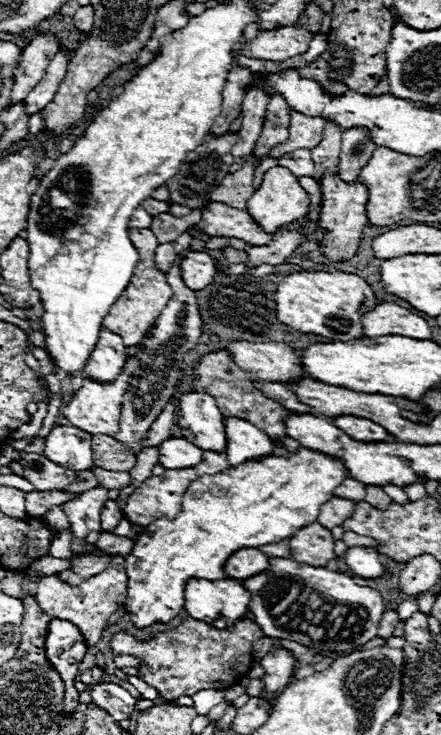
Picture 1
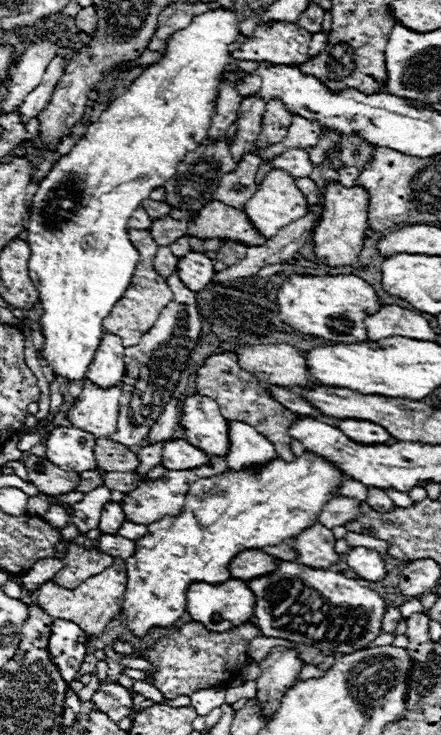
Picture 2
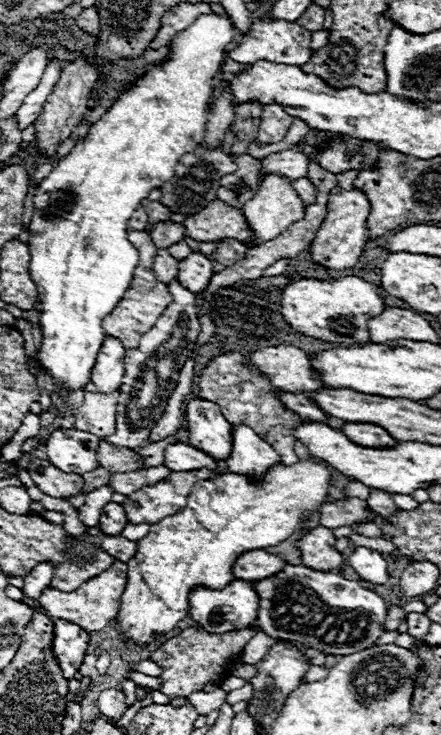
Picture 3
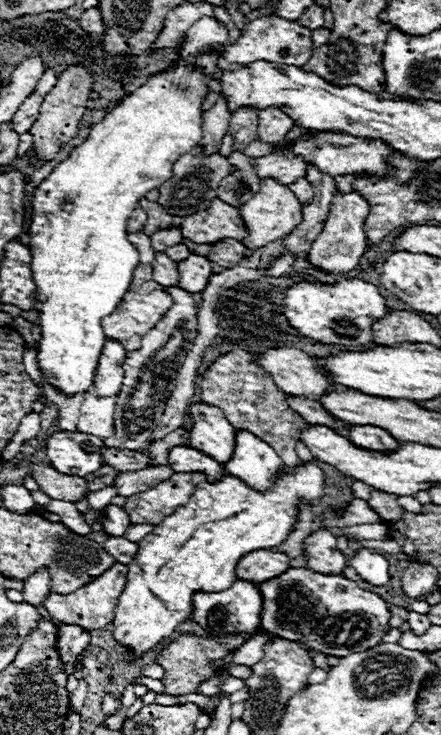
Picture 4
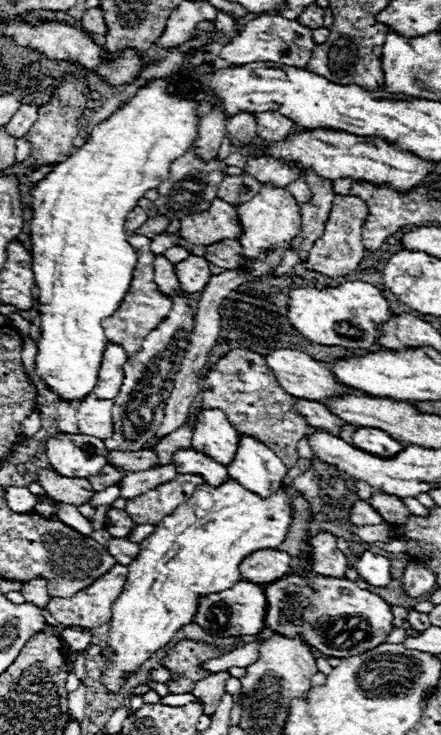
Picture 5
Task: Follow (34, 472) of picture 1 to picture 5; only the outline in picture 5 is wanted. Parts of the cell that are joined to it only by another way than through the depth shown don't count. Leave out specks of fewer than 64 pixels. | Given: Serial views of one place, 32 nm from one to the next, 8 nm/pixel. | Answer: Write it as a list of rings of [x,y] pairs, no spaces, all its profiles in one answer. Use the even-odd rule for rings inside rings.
[[[36,468],[36,478],[38,478],[38,484],[44,488],[44,492],[58,502],[80,506],[88,502],[90,496],[94,494],[88,480],[60,476],[56,470]]]

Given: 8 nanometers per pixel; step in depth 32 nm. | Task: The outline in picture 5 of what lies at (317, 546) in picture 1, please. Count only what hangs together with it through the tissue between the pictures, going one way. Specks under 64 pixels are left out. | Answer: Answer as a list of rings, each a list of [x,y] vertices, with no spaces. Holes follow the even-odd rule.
[[[318,532],[308,540],[312,554],[310,554],[310,566],[316,574],[328,574],[328,576],[344,576],[348,568],[346,556],[336,548],[336,536],[330,532]]]

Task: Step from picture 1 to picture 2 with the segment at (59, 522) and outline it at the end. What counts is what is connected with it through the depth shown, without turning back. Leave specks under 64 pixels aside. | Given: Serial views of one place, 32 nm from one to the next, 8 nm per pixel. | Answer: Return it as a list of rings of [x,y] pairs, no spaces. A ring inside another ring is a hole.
[[[52,506],[43,516],[43,519],[50,525],[58,528],[65,528],[67,525],[67,514],[65,510],[58,506]]]

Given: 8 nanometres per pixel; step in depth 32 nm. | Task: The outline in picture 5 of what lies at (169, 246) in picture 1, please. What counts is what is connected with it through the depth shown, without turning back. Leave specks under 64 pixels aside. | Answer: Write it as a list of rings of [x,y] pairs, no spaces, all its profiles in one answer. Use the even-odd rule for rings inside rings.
[[[162,254],[156,256],[156,260],[154,260],[154,280],[160,286],[160,292],[166,292],[168,296],[172,296],[174,290],[180,290],[178,276],[176,276],[176,268]]]

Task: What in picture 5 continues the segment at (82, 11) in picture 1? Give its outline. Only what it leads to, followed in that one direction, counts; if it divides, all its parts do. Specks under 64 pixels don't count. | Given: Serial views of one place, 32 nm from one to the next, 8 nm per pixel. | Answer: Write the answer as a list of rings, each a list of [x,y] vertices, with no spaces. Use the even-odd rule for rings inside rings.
[[[90,8],[82,14],[82,20],[80,20],[82,28],[86,32],[92,32],[92,34],[106,34],[106,24],[104,24],[104,14],[100,8]]]

